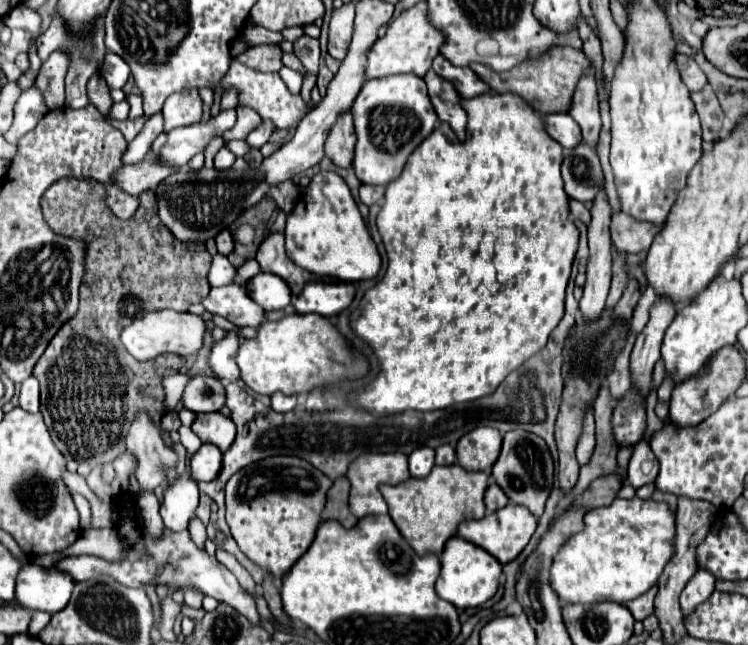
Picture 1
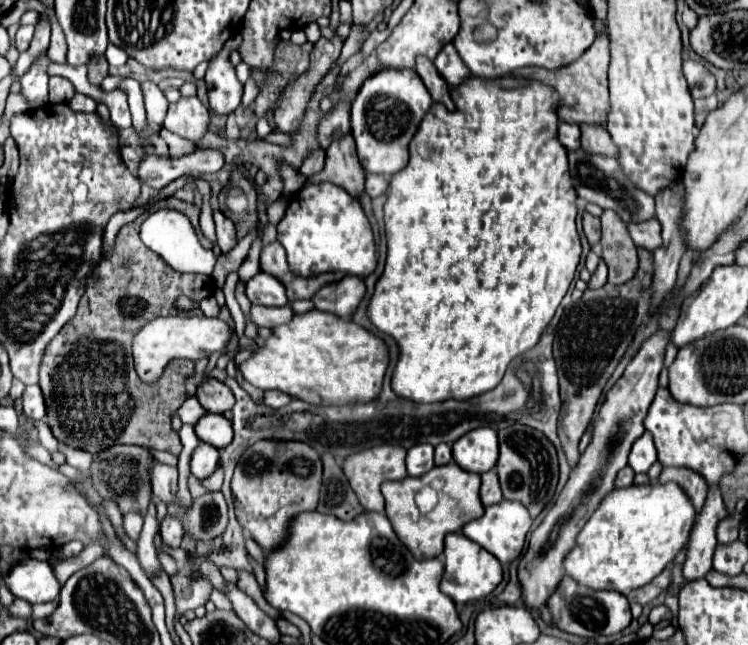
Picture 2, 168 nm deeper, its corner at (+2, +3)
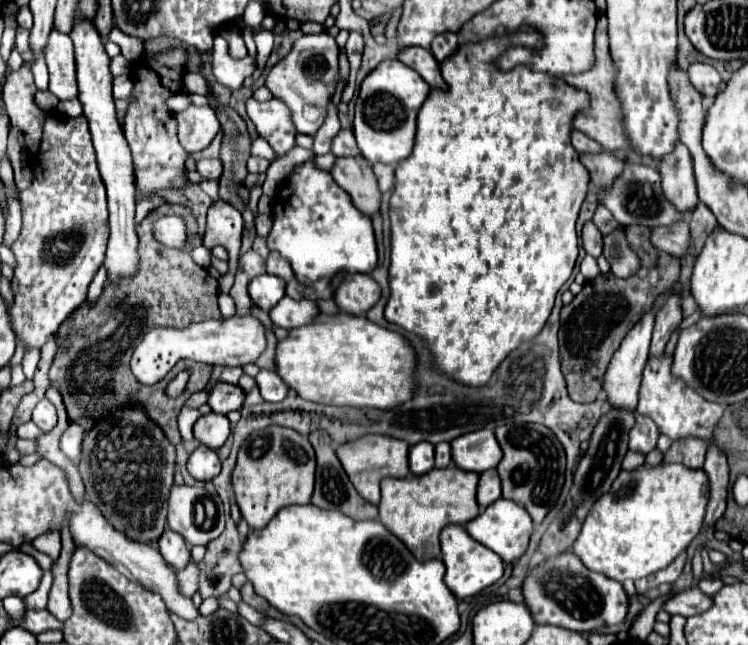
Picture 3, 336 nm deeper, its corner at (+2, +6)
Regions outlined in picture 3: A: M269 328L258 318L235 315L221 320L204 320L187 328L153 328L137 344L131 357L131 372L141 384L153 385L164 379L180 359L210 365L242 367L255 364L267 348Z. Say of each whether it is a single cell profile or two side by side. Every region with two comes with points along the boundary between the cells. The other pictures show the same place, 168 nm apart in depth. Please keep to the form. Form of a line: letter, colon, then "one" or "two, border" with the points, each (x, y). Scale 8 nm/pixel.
A: one

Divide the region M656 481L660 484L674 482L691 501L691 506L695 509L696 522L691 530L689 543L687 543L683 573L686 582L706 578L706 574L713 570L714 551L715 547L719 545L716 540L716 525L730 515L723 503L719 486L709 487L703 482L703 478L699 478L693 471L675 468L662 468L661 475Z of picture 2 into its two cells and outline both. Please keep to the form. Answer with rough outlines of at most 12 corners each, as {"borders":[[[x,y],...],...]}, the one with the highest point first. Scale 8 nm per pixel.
{"borders":[[[662,468],[656,481],[674,482],[701,515],[711,487],[691,470]],[[711,487],[687,543],[686,582],[713,570],[716,525],[729,515]]]}

